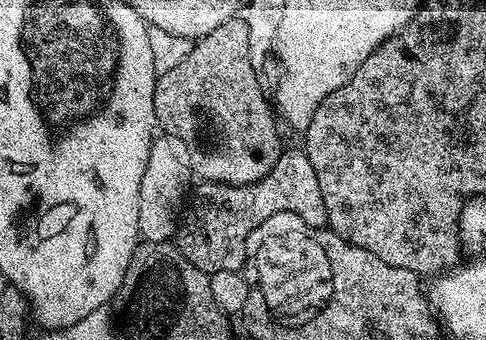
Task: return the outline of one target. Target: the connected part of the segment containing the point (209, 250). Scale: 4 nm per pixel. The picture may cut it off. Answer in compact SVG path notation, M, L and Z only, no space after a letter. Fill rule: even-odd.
M302 150L285 151L270 169L269 175L251 185L224 186L204 181L199 185L190 196L173 241L193 267L208 275L217 271L242 270L247 263L249 235L261 227L269 215L292 213L314 229L327 225L325 199L322 198L313 165Z

